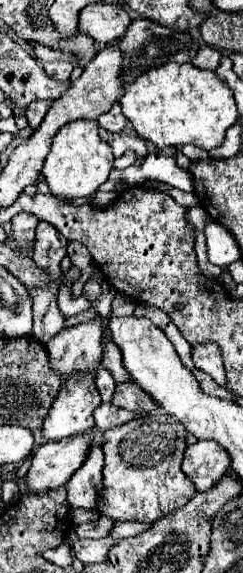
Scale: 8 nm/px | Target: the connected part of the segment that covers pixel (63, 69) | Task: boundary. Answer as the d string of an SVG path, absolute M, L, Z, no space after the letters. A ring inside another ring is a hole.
M48 62L48 64L42 64L42 68L46 70L46 74L50 76L50 78L56 78L56 80L60 80L60 82L64 82L64 80L68 80L70 78L70 74L72 74L72 64L70 62Z

